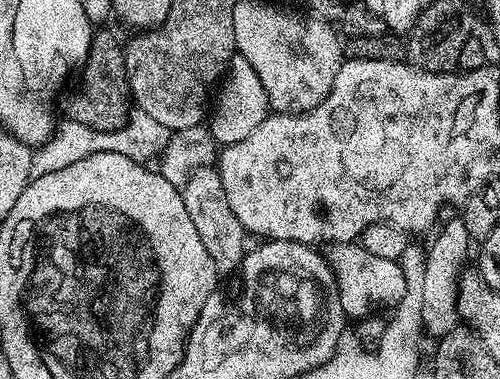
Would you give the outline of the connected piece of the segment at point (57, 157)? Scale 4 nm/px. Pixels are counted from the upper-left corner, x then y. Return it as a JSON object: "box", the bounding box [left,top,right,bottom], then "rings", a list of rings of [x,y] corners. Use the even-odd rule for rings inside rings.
{"box":[32,111,171,178],"rings":[[[138,111],[130,112],[127,124],[113,132],[95,131],[68,118],[62,122],[54,128],[50,139],[34,150],[32,178],[42,176],[43,173],[53,173],[56,170],[65,169],[67,166],[83,161],[85,157],[94,156],[99,152],[122,153],[136,163],[149,163],[153,161],[151,160],[153,157],[158,158],[164,152],[171,134],[159,121],[152,120],[147,114]]]}

